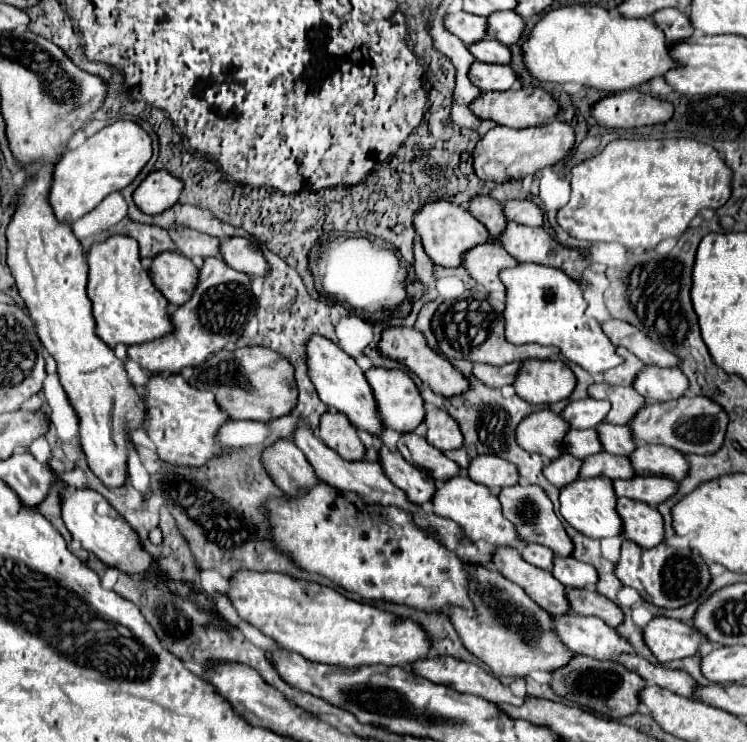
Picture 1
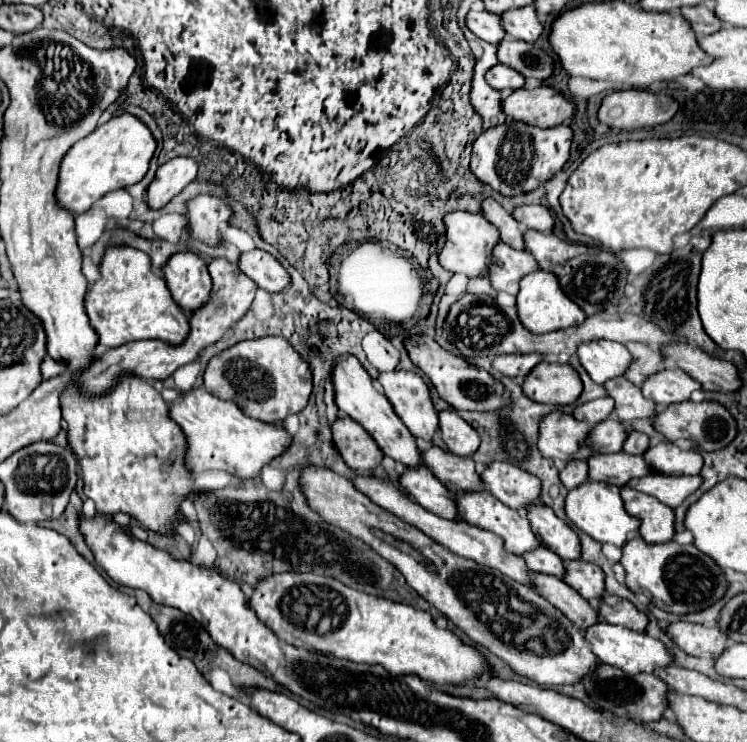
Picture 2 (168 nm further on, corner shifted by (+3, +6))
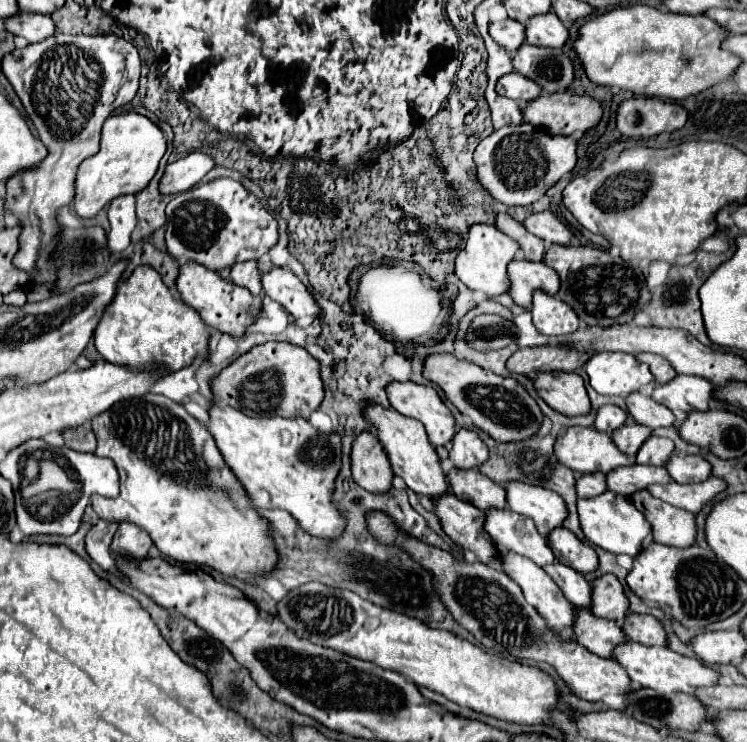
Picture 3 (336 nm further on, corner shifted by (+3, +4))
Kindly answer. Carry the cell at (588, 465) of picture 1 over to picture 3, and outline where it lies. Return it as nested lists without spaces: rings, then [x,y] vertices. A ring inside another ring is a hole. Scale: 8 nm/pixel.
[[[640,464],[622,466],[606,474],[608,490],[620,496],[632,496],[636,490],[642,490],[650,484],[668,484],[668,482],[670,482],[670,476],[666,468],[646,468]]]

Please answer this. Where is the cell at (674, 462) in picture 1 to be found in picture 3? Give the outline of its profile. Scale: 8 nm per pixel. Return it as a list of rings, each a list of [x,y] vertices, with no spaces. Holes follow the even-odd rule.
[[[670,456],[666,470],[674,482],[704,482],[710,476],[710,464],[702,456]]]

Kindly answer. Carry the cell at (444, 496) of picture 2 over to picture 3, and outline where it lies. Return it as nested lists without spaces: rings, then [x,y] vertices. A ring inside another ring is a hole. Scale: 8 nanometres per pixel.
[[[446,492],[446,496],[438,496],[438,500],[432,500],[432,506],[444,532],[458,546],[472,550],[484,564],[490,564],[496,558],[498,552],[482,526],[484,524],[482,510],[474,508],[470,502],[458,500],[450,492]]]

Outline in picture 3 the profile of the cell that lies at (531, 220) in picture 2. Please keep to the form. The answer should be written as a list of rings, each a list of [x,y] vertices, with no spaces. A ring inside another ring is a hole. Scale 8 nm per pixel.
[[[538,212],[538,214],[530,214],[524,222],[524,228],[542,238],[546,244],[568,244],[572,232],[552,214],[552,212]]]

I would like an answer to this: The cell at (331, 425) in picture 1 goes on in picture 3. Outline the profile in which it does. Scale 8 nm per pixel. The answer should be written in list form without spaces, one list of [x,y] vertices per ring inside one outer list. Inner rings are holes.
[[[364,430],[352,442],[352,478],[370,492],[388,492],[392,488],[392,468],[378,438]]]

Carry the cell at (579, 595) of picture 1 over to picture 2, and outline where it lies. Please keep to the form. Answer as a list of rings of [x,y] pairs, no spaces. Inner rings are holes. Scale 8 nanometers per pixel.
[[[606,594],[604,600],[600,600],[598,612],[604,622],[618,624],[618,626],[630,628],[634,632],[644,632],[648,626],[648,616],[644,612],[640,612],[630,600],[624,600],[618,596]]]

